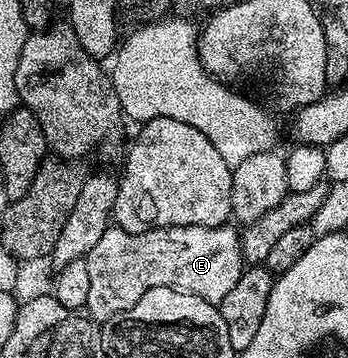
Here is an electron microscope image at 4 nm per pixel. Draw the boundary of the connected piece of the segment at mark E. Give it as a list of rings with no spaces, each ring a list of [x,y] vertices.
[[[234,224],[205,227],[204,225],[182,225],[181,227],[165,227],[150,229],[144,233],[130,233],[118,227],[108,227],[105,235],[86,255],[89,269],[89,295],[85,309],[92,322],[102,323],[121,311],[129,311],[145,291],[153,291],[153,287],[169,287],[180,289],[189,295],[197,295],[210,305],[218,305],[231,288],[241,279],[245,262],[239,238],[240,230]]]

